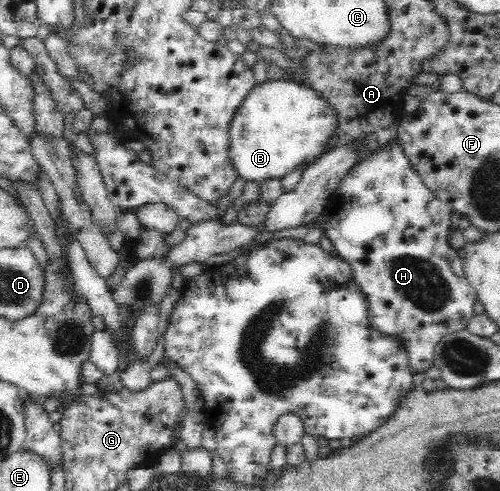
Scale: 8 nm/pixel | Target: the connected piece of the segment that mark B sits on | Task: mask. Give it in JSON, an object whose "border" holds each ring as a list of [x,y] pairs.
{"border":[[[292,79],[268,80],[257,83],[237,109],[230,123],[230,153],[240,178],[262,182],[282,179],[296,168],[308,167],[327,151],[329,141],[338,134],[338,112],[315,89]]]}

